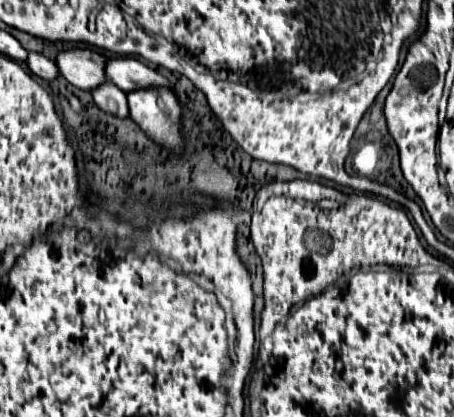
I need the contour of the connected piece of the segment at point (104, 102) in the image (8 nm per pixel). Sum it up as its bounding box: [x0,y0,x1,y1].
[91,82,129,118]

